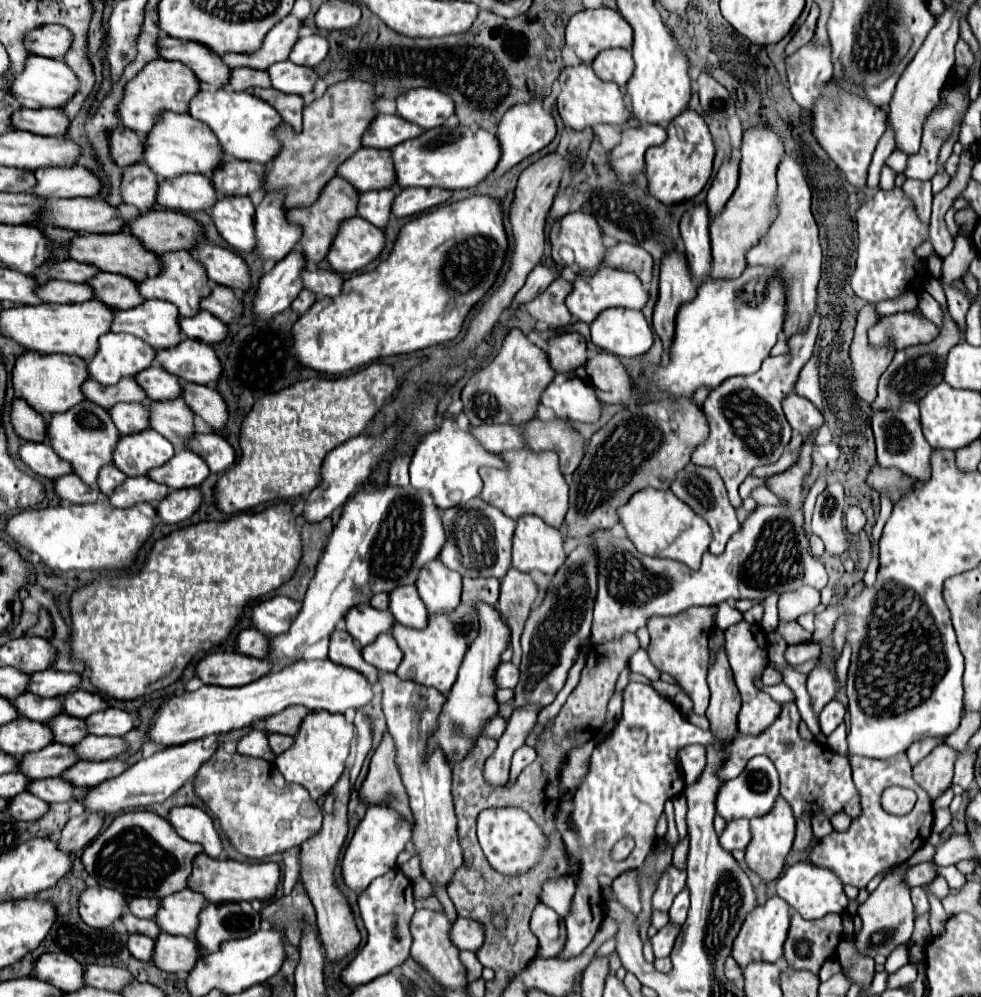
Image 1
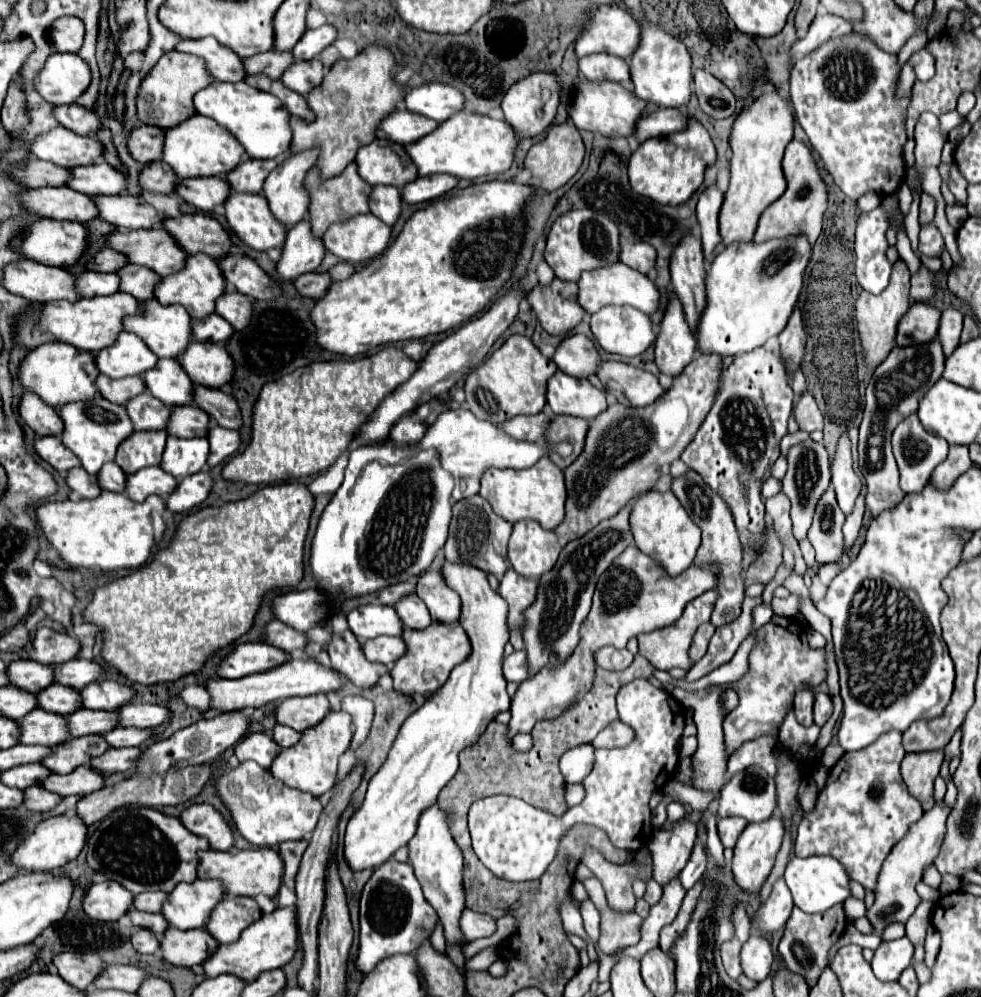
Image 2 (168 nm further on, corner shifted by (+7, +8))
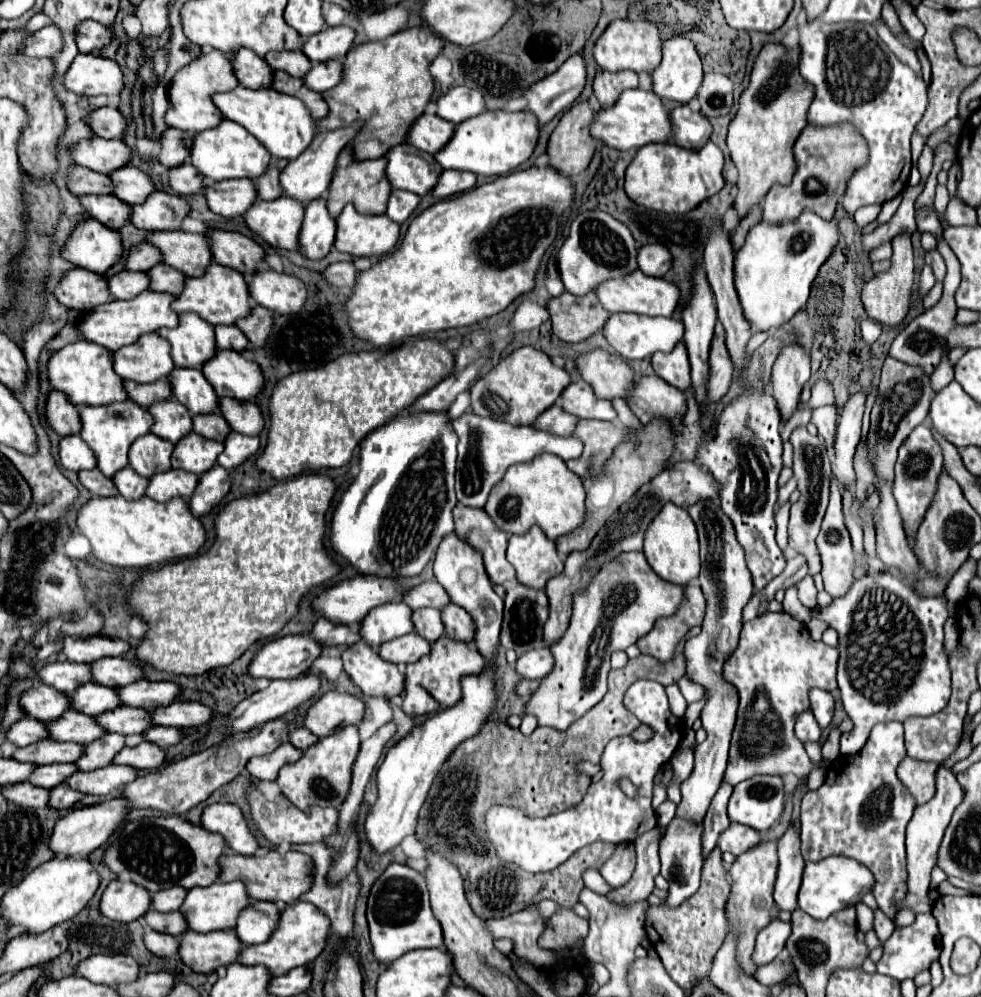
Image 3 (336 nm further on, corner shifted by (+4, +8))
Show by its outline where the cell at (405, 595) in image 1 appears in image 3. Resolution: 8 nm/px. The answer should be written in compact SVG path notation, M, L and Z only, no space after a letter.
M419 608L413 612L415 632L427 642L435 642L443 634L443 624L437 608Z

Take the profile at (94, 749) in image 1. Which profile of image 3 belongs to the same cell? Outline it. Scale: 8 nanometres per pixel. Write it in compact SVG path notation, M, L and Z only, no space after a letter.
M151 726L147 732L143 732L141 736L143 740L147 742L153 742L161 748L167 748L167 746L173 746L181 740L181 732L179 728L167 728L167 726Z

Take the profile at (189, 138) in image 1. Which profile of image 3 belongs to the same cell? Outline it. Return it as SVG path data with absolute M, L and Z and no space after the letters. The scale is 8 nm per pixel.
M221 120L215 128L197 132L189 150L191 164L199 170L205 180L227 180L227 178L255 178L265 172L271 156L243 126L231 120Z

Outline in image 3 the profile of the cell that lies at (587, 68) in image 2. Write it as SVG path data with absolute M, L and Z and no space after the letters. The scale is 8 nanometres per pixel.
M597 68L593 92L601 106L609 106L617 100L617 96L627 88L637 88L637 72L621 70L621 72L609 72L605 68Z

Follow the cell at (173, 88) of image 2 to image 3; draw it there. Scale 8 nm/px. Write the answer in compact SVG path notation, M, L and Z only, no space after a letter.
M213 50L209 54L201 54L199 58L195 58L193 62L189 62L181 70L177 70L177 74L173 76L173 80L169 84L169 108L165 112L165 122L177 130L185 130L191 134L201 132L205 128L213 128L217 122L223 120L223 116L213 106L211 94L225 92L229 88L235 88L237 84L239 82L233 76L229 58L223 52Z

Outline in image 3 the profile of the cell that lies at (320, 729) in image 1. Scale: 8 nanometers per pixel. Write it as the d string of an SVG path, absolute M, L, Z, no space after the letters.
M343 726L335 730L333 734L319 738L317 744L307 748L301 756L301 760L293 764L285 764L279 770L277 784L281 792L301 810L309 810L309 806L333 806L341 808L345 800L345 792L349 790L349 776L351 766L357 756L359 748L359 732L357 726Z

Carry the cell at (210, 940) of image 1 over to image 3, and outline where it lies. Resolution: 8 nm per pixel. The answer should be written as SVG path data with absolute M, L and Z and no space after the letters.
M251 900L251 904L247 908L241 910L237 924L235 924L235 934L237 938L249 946L249 944L261 944L265 940L269 940L269 932L273 930L273 926L277 924L277 906L273 902L257 902Z

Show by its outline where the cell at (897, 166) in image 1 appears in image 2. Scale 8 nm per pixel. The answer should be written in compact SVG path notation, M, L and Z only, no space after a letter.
M904 64L900 72L900 80L898 82L898 97L904 98L909 95L916 81L913 68L908 64Z

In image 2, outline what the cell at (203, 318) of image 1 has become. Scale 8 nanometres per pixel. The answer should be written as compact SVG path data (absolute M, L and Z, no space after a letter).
M218 314L204 320L192 320L192 336L198 342L226 342L234 334L234 328Z

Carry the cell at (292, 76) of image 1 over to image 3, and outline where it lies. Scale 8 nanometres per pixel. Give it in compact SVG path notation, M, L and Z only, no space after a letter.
M335 60L313 64L311 70L303 78L307 88L311 88L313 92L331 90L339 80L341 80L341 64Z

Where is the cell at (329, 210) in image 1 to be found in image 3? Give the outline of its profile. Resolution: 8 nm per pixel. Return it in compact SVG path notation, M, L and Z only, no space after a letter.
M343 148L343 152L337 158L335 170L333 170L333 180L329 184L329 194L327 194L327 210L333 218L337 218L343 210L345 204L353 204L357 212L361 214L385 214L385 204L389 198L389 180L385 180L385 158L377 160L363 160L357 162L353 160L351 148Z

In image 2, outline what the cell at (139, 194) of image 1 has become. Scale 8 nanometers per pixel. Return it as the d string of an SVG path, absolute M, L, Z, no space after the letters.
M162 160L146 164L144 172L140 176L140 186L142 186L142 190L148 190L148 192L170 194L170 192L174 192L176 182L178 182L178 176L174 176L174 170Z

